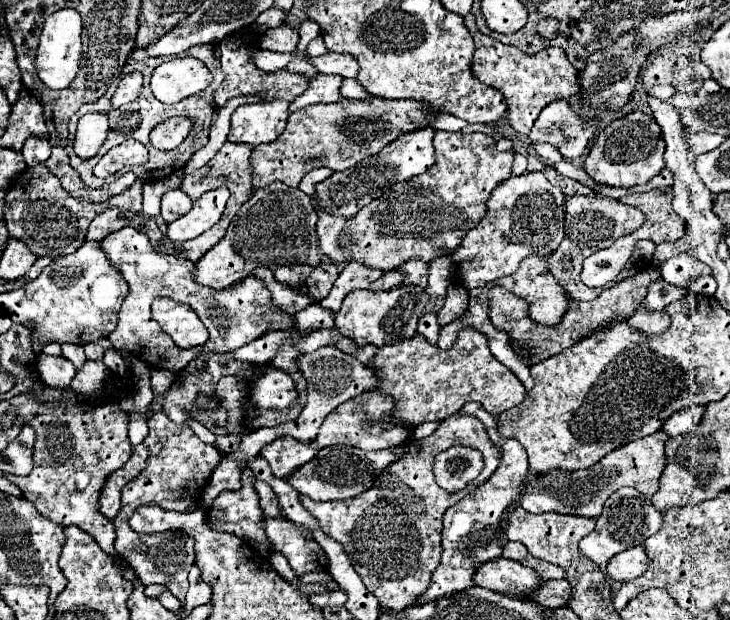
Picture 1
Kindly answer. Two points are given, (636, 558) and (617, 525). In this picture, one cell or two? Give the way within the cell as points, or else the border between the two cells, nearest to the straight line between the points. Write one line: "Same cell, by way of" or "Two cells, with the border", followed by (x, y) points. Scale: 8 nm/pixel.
Two cells, with the border (605, 570), (607, 562), (613, 556), (619, 554), (619, 552), (624, 552), (635, 546), (644, 547)

